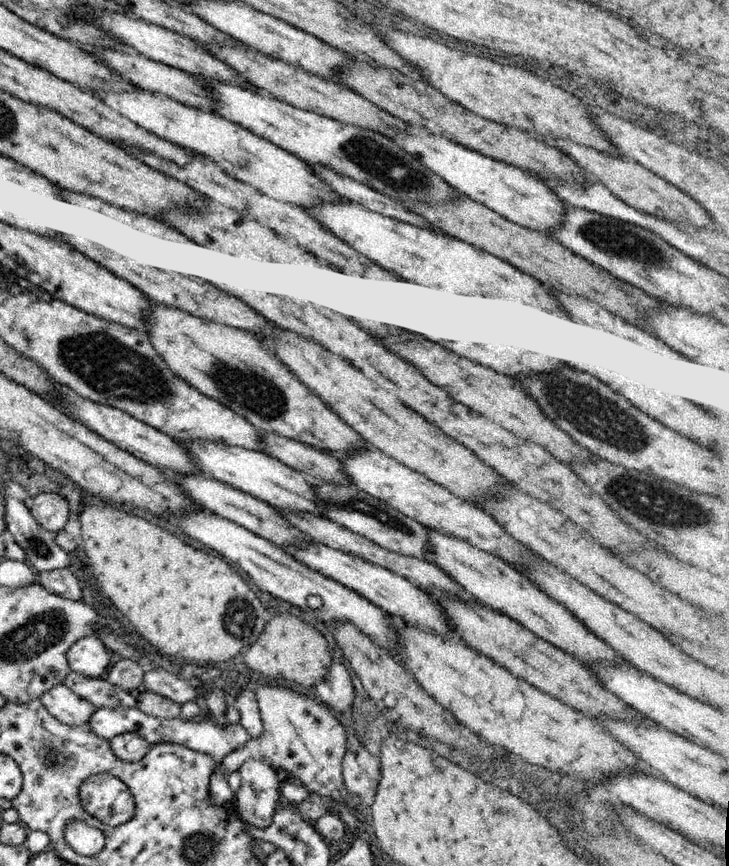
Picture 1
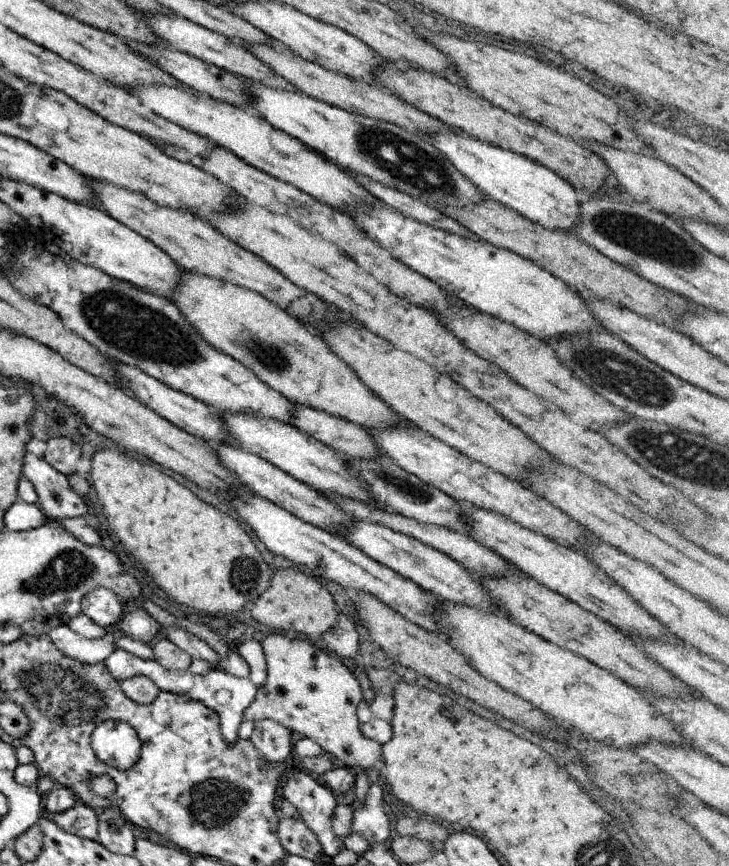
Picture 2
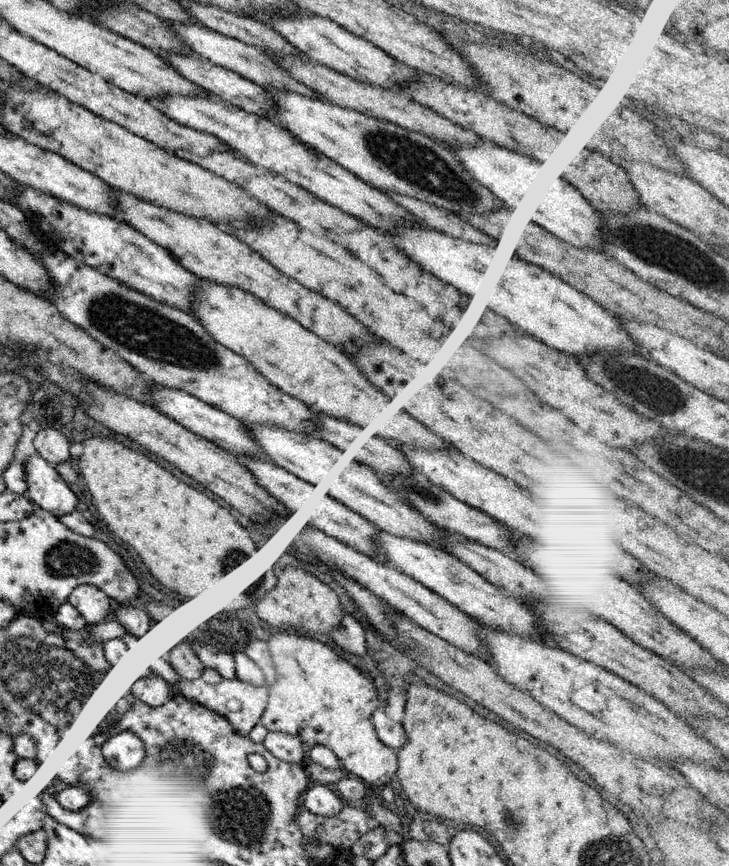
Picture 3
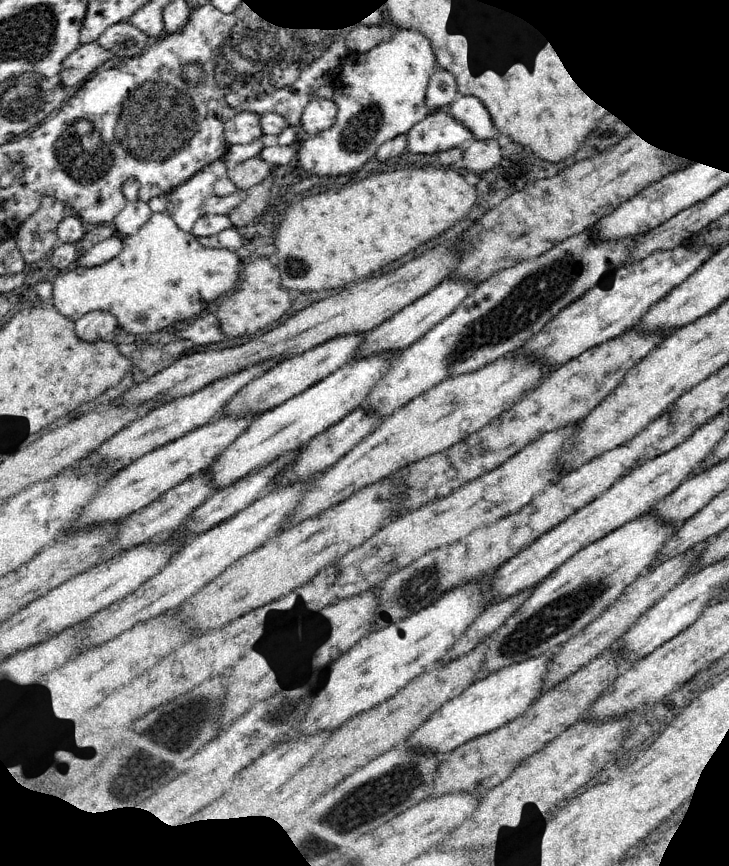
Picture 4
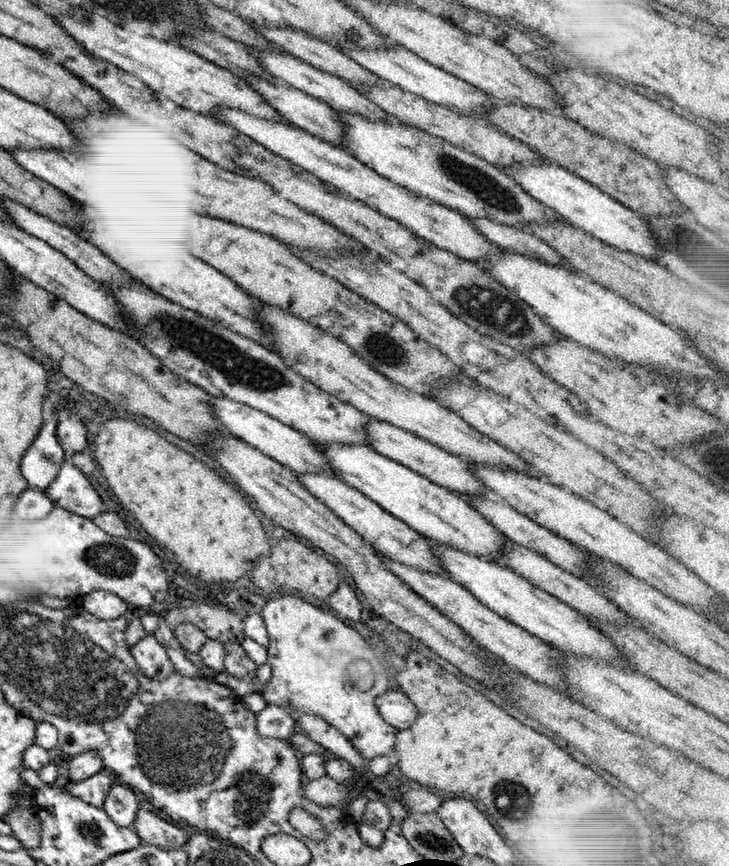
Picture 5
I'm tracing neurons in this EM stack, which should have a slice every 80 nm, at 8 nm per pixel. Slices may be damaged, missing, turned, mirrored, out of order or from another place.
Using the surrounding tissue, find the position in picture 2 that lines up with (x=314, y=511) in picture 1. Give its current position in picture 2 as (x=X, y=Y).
(x=322, y=476)

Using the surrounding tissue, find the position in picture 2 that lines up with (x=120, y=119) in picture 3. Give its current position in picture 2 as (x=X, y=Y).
(x=124, y=123)

